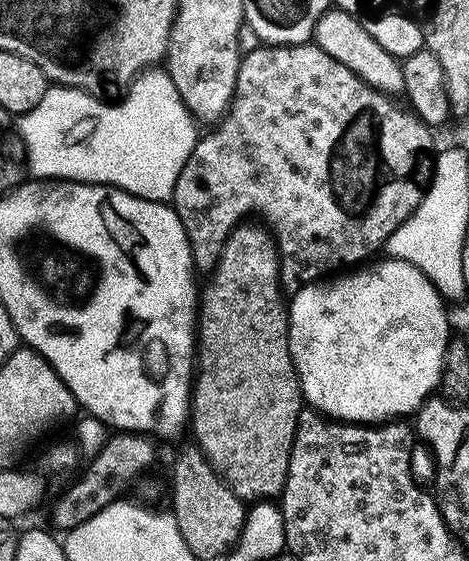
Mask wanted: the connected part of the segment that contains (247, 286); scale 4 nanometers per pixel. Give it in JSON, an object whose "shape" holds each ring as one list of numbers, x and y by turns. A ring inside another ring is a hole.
{"shape":[[252,223,240,224,234,229,227,242,223,244,223,253,219,256,219,263,210,274,211,282,207,290,202,290,201,304,197,309,197,372,193,377,193,392,189,398,189,429,195,432,194,444,201,450,203,457,212,469,227,484,244,503,258,503,268,499,275,499,282,494,287,482,289,471,289,455,293,447,293,435,298,423,298,415,305,408,303,389,299,385,299,376,295,370,295,364,289,351,287,342,287,315,285,301,279,298,279,285,281,286,281,257,277,252,276,242,272,234,266,228,251,225]]}

